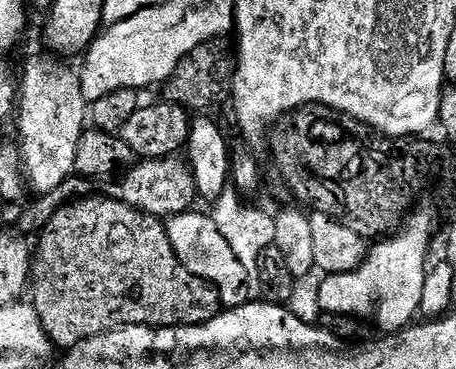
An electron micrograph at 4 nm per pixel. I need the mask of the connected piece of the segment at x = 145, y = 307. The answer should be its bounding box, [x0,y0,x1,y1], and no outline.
[31,197,223,349]

